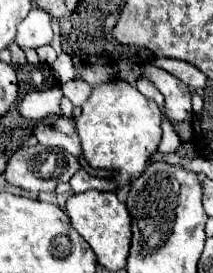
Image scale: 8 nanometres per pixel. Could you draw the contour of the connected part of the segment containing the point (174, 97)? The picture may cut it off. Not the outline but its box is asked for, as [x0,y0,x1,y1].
[142,64,192,122]

